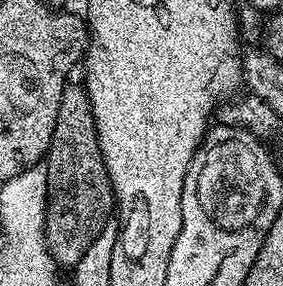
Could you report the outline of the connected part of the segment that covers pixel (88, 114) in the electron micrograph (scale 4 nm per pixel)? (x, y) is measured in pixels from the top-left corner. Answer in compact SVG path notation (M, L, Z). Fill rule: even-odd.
M68 83L60 98L59 116L51 146L46 152L48 194L45 209L45 240L58 267L74 269L106 226L116 209L116 193L98 146L97 126L89 93L80 83Z

